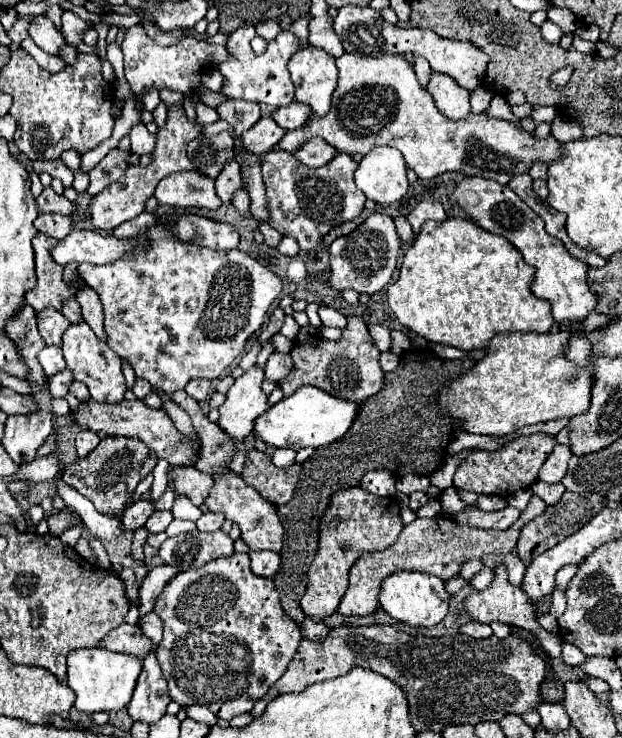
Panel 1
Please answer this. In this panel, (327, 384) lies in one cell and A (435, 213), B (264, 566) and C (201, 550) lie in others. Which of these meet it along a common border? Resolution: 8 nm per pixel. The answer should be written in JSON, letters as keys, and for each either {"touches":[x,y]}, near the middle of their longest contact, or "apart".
{"A":"apart","B":"apart","C":"apart"}

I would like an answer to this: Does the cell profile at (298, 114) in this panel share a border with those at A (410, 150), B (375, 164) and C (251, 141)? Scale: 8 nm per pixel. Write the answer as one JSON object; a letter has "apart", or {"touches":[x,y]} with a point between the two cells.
{"A":{"touches":[302,125]},"B":"apart","C":{"touches":[277,123]}}

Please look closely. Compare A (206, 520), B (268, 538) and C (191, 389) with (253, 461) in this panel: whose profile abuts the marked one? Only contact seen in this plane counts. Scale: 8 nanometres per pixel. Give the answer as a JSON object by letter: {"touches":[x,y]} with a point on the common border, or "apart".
{"A":"apart","B":{"touches":[256,490]},"C":"apart"}

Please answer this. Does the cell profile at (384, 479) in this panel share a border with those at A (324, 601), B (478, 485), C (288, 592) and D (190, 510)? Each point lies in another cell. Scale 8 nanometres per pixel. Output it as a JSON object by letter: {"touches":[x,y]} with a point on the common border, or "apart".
{"A":{"touches":[373,494]},"B":"apart","C":{"touches":[376,469]},"D":"apart"}

